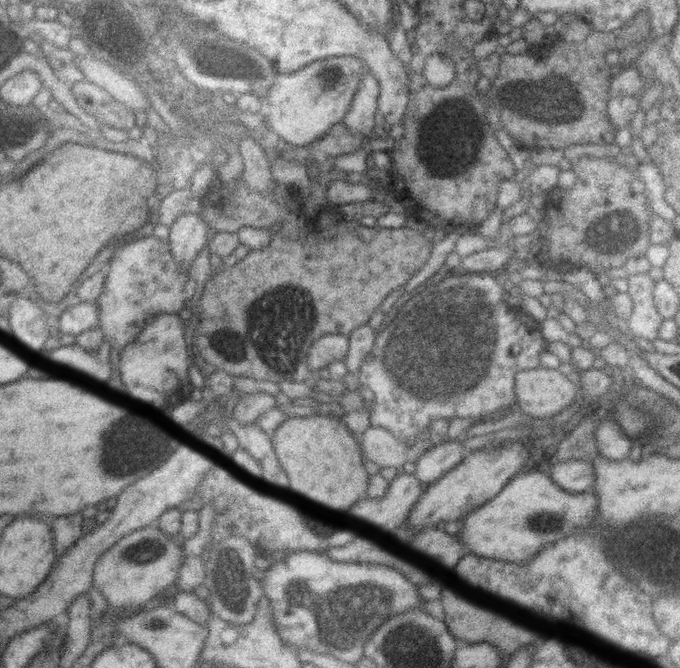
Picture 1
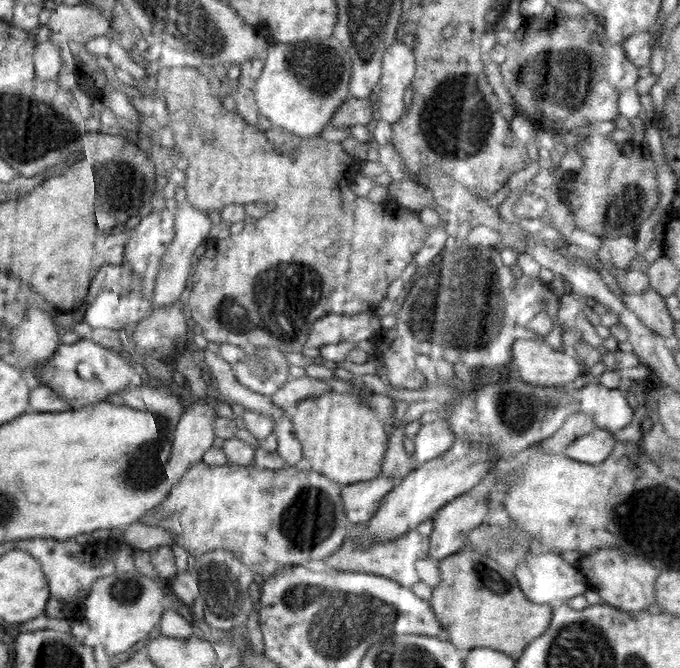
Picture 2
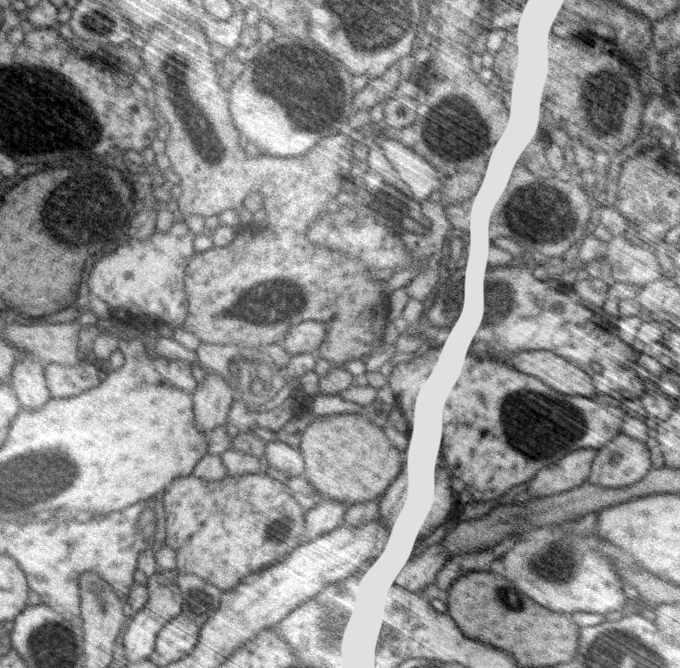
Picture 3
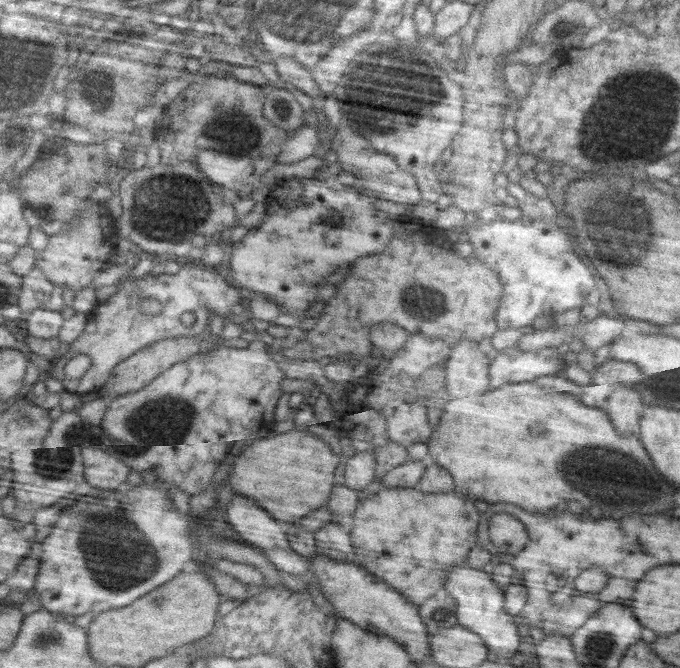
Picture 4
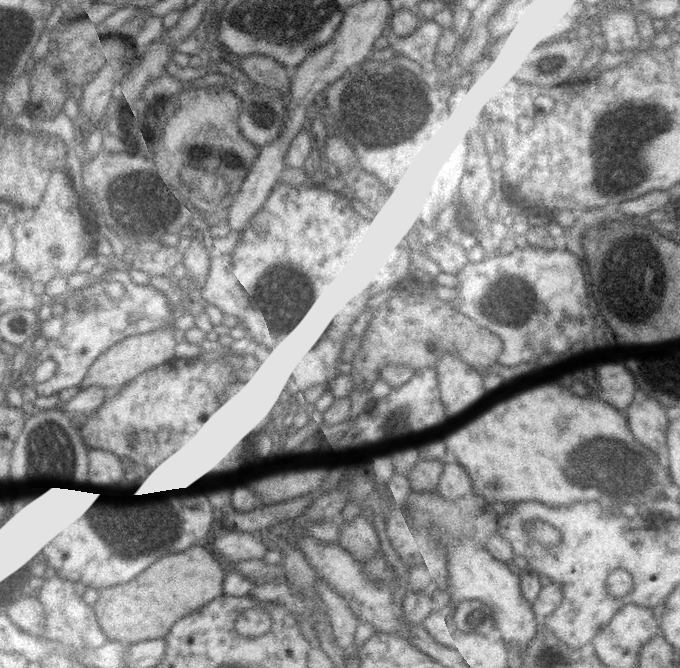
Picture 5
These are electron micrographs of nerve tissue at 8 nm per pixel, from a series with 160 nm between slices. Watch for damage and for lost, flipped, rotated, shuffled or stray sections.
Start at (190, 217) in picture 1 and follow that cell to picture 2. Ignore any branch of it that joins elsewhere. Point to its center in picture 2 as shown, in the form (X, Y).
(192, 228)

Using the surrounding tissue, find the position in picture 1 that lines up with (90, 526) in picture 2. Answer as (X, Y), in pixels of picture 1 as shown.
(95, 498)

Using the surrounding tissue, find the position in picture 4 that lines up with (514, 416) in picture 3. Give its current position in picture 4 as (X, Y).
(192, 411)

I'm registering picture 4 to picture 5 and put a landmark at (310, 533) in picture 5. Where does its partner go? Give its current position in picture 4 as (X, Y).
(299, 560)

